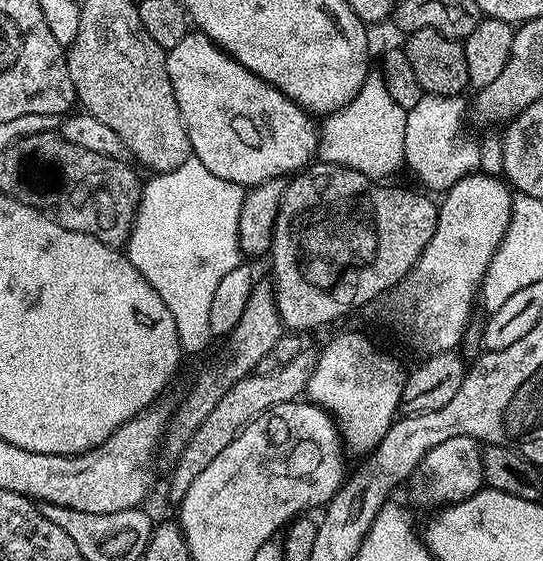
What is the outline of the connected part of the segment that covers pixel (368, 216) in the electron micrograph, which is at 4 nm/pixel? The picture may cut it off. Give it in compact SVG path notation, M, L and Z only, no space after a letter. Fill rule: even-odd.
M320 161L296 172L285 183L267 259L273 262L271 282L277 313L290 332L306 333L325 327L372 299L380 300L427 249L427 241L435 233L438 204L432 203L428 194L385 186L389 185L375 185L374 180L355 169Z

